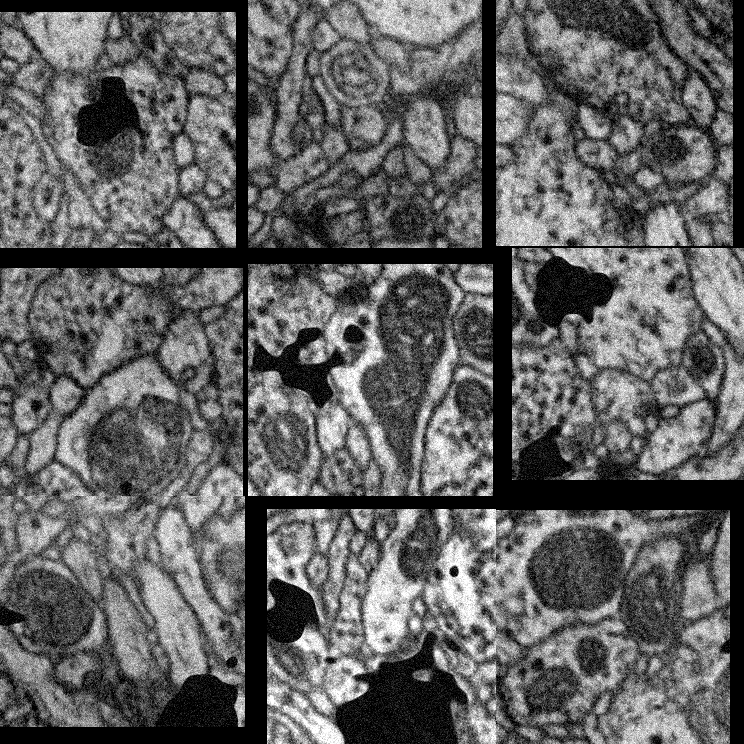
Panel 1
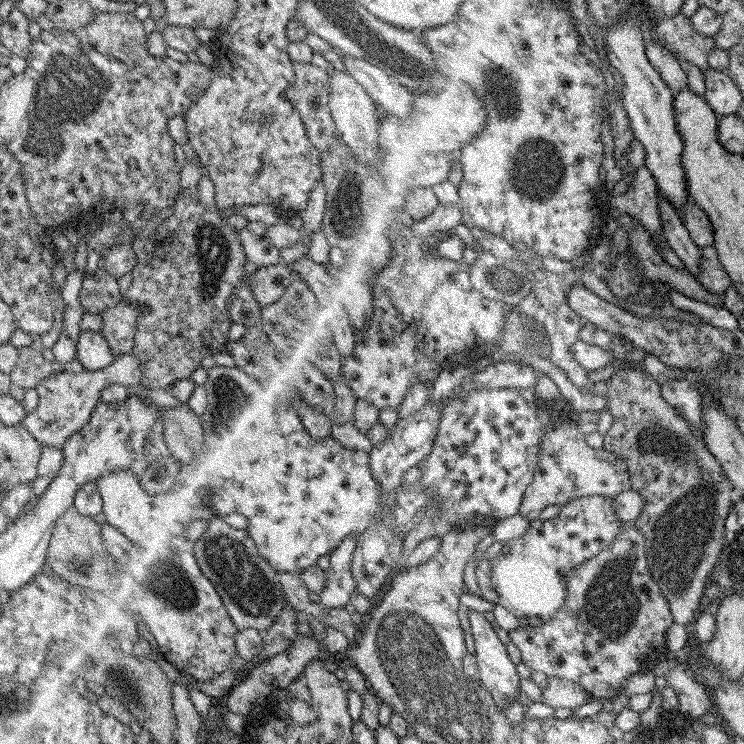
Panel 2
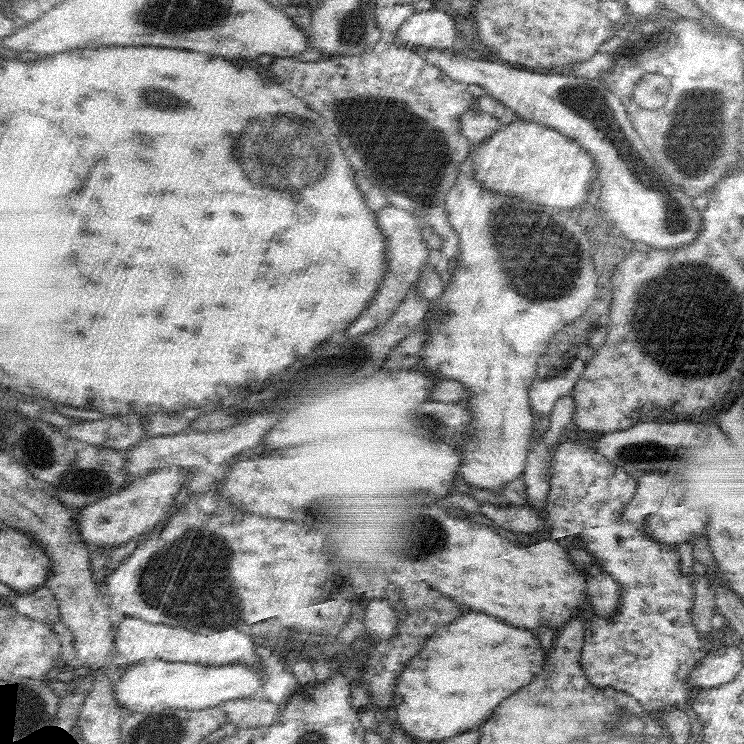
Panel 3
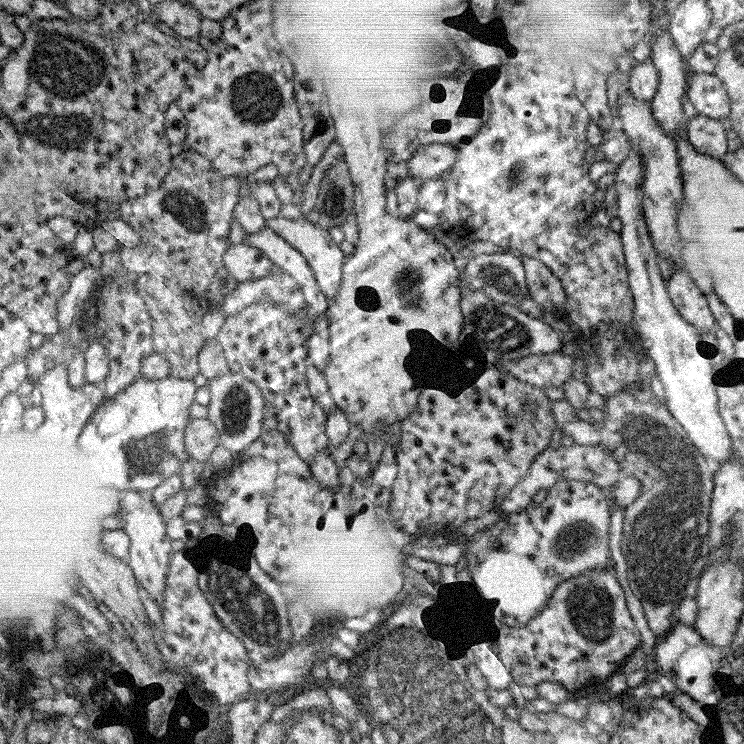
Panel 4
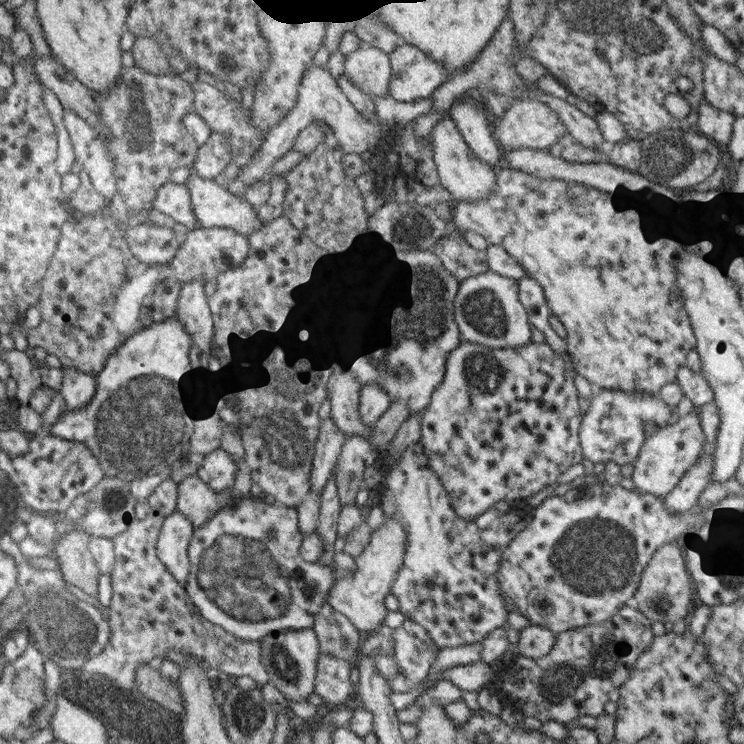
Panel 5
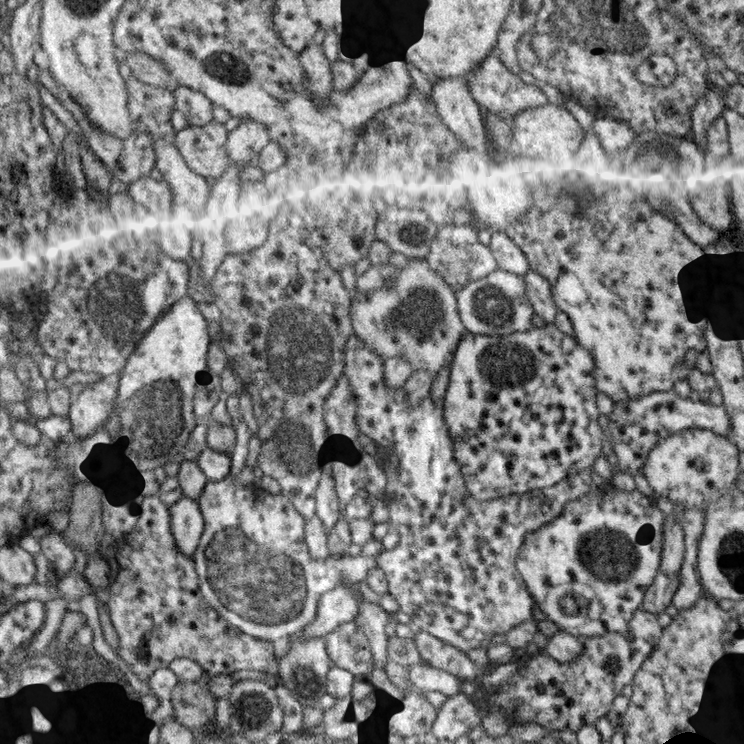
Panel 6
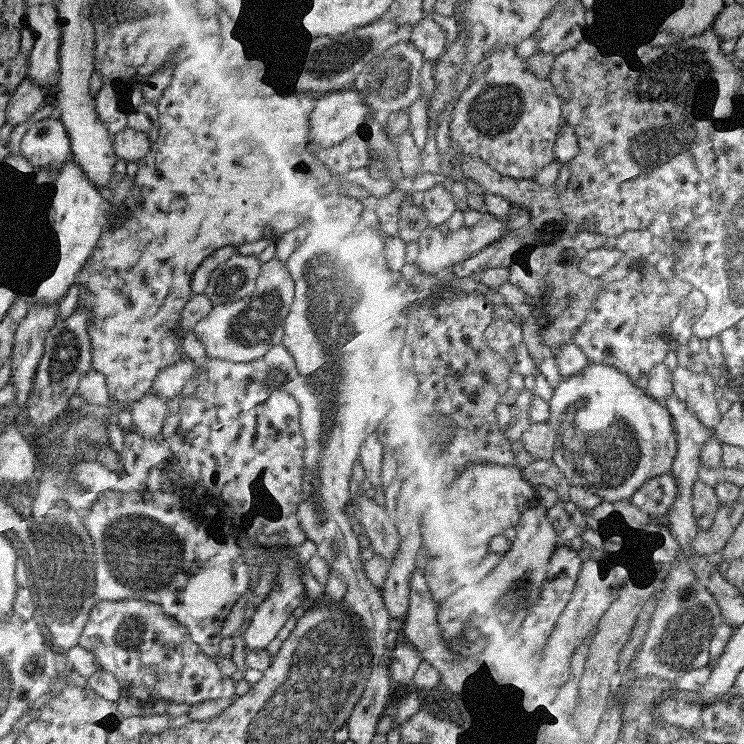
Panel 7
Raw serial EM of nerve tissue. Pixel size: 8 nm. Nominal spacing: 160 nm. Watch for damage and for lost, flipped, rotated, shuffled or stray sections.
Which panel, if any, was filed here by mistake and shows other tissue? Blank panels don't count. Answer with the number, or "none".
3

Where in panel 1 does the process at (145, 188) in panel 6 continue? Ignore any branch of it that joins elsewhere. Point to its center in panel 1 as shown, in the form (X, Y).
(184, 219)

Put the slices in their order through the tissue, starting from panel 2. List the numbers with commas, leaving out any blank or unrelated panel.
2, 4, 7, 1, 5, 6

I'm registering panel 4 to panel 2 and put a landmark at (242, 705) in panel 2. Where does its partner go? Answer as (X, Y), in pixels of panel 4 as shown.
(248, 725)

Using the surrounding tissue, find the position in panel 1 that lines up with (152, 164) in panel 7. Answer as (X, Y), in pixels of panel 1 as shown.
(587, 175)

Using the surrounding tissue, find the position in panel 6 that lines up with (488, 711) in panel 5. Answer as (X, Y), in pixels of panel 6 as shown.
(497, 710)

